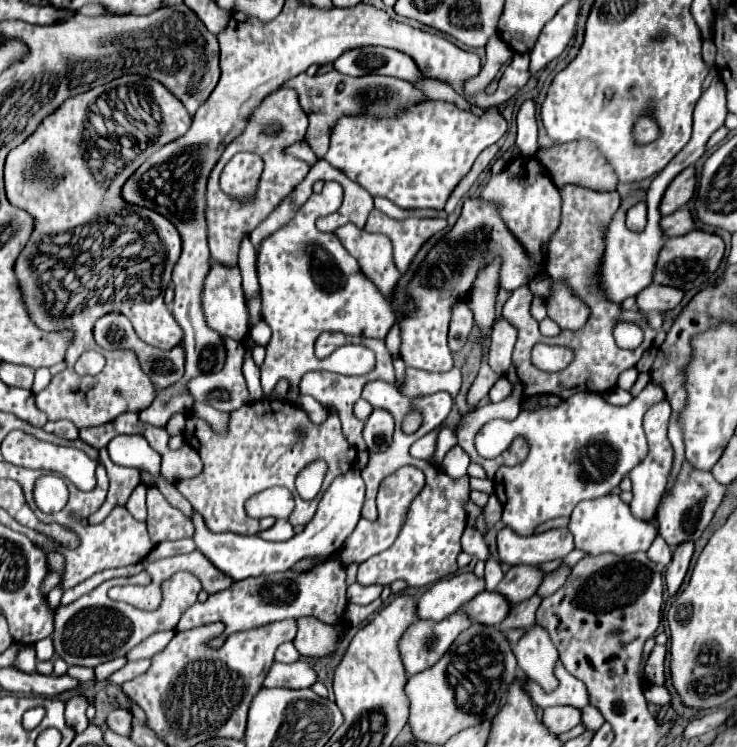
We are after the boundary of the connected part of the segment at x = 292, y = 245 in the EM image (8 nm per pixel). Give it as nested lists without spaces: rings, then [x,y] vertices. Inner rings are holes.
[[[327,181],[323,191],[319,195],[313,193],[287,225],[265,237],[257,253],[263,321],[271,327],[267,355],[261,365],[261,385],[265,393],[271,393],[279,379],[287,379],[287,401],[293,405],[297,405],[301,377],[319,369],[313,345],[321,333],[341,331],[345,335],[383,339],[395,323],[395,313],[385,295],[361,273],[359,263],[347,253],[335,233],[321,233],[315,227],[315,219],[337,211],[341,201],[341,185]]]

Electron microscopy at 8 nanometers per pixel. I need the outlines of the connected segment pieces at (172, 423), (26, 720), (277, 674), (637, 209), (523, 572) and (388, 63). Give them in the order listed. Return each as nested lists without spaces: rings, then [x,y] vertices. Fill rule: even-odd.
[[[177,413],[169,419],[169,423],[167,423],[167,433],[169,433],[170,436],[181,435],[181,432],[185,428],[185,424],[183,424],[184,417],[182,416],[184,416],[184,414]]]
[[[37,705],[37,707],[29,709],[29,711],[23,715],[23,727],[25,727],[25,729],[35,729],[35,727],[41,723],[43,717],[45,717],[45,707],[43,707],[43,705]]]
[[[273,663],[263,687],[285,687],[285,689],[305,689],[317,681],[315,671],[303,663]]]
[[[637,203],[635,207],[631,207],[627,211],[627,227],[631,231],[641,231],[647,225],[647,205],[645,203]]]
[[[517,565],[511,567],[503,581],[497,585],[497,593],[501,593],[509,605],[517,605],[529,597],[535,595],[541,579],[543,579],[543,571],[539,571],[537,567],[529,567],[529,565]]]
[[[361,47],[361,49],[351,49],[349,53],[343,53],[335,61],[335,69],[343,75],[351,77],[361,77],[369,73],[377,75],[391,75],[397,79],[405,81],[417,81],[423,77],[419,73],[417,65],[413,59],[401,51],[393,51],[387,47]]]

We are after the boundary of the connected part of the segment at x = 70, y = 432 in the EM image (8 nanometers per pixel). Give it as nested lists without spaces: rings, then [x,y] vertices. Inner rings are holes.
[[[49,421],[45,427],[43,427],[47,433],[55,433],[59,437],[65,437],[65,439],[79,439],[79,429],[71,423],[71,421]]]

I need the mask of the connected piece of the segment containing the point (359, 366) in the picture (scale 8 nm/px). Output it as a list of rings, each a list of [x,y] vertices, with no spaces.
[[[343,345],[319,361],[321,369],[339,375],[365,375],[375,369],[375,353],[363,345]]]

